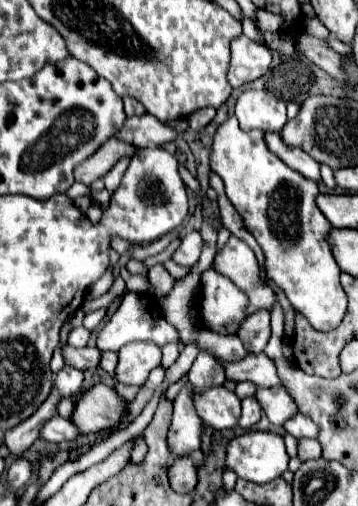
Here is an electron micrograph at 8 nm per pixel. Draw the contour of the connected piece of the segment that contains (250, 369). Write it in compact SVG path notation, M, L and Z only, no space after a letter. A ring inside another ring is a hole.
M264 352L260 354L250 354L234 364L224 362L226 366L226 378L234 380L234 382L242 382L242 380L250 380L262 388L270 388L270 386L280 386L280 378L276 374L276 366L274 360L268 358Z

